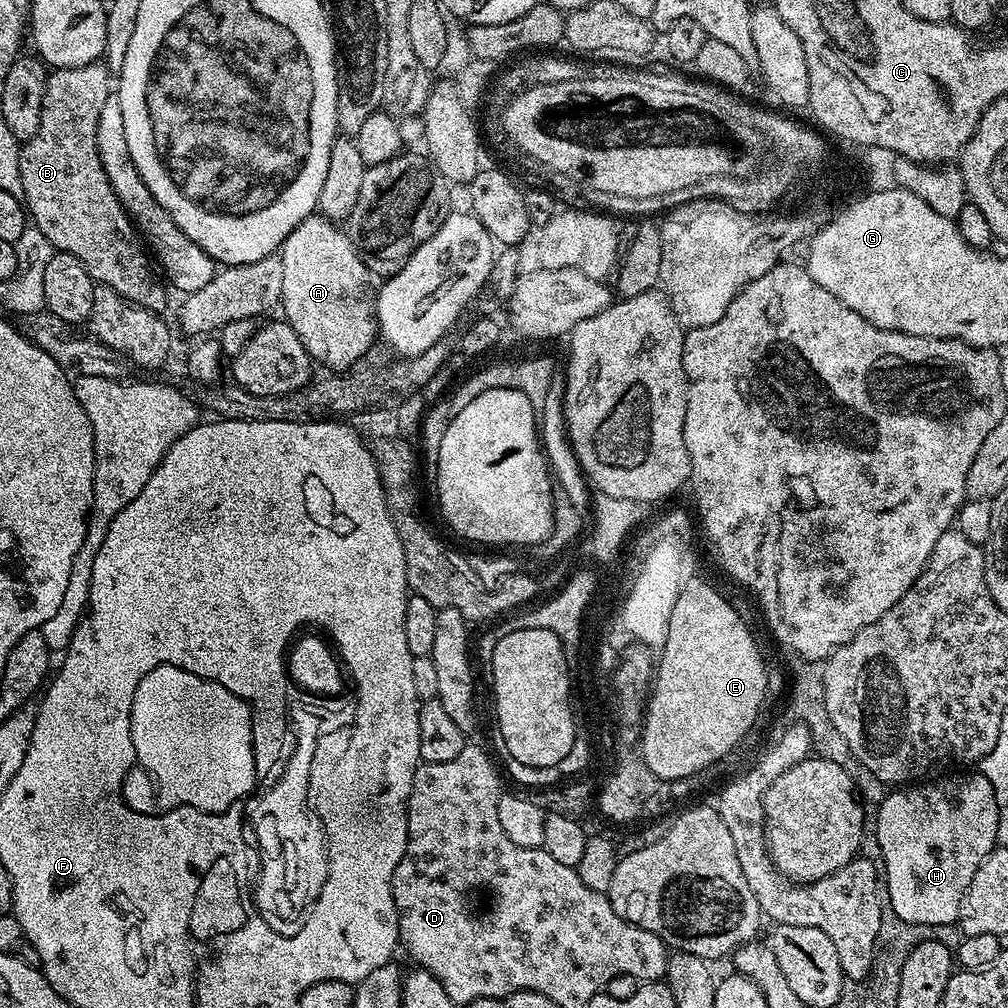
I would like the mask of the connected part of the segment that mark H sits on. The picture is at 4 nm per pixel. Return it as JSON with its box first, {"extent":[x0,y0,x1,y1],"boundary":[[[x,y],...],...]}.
{"extent":[874,771,998,925],"boundary":[[[983,771],[973,776],[956,775],[960,774],[920,782],[915,786],[897,787],[885,795],[874,812],[874,831],[880,847],[882,872],[886,877],[886,900],[892,903],[891,915],[911,924],[955,925],[960,919],[962,898],[966,886],[970,886],[970,878],[974,878],[974,870],[978,870],[982,858],[998,844],[998,806],[992,783]]]}

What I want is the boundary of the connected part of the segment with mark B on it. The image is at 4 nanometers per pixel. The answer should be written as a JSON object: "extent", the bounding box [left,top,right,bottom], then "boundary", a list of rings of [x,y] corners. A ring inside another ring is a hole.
{"extent":[18,62,169,314],"boundary":[[[104,62],[48,72],[38,130],[29,140],[23,141],[20,149],[18,170],[24,191],[22,200],[31,223],[46,234],[53,249],[74,254],[74,258],[86,266],[92,281],[110,286],[131,304],[164,314],[167,313],[169,289],[158,275],[132,217],[118,202],[118,194],[114,194],[114,186],[110,186],[110,178],[106,178],[106,170],[102,170],[102,158],[98,158],[98,114],[102,114],[102,105],[110,94],[108,79],[110,73]]]}

